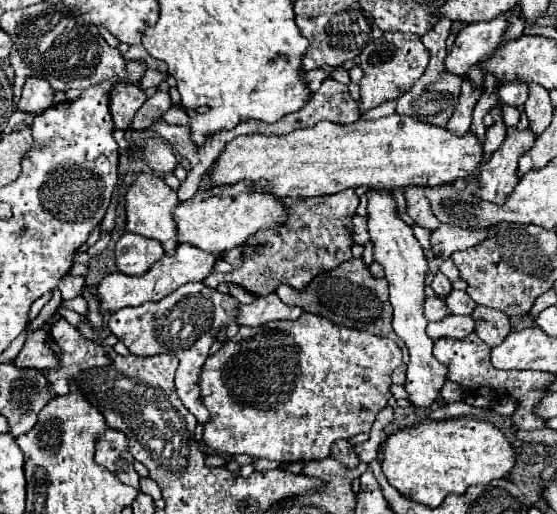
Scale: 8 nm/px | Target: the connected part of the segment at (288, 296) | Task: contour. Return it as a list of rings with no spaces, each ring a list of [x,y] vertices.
[[[351,259],[343,265],[339,265],[335,271],[327,271],[327,273],[315,277],[305,291],[293,291],[289,285],[281,285],[281,287],[277,287],[275,293],[277,293],[279,299],[283,299],[283,303],[301,307],[303,311],[313,313],[313,315],[321,315],[321,317],[337,323],[337,325],[345,325],[345,327],[369,331],[377,337],[393,339],[397,343],[397,347],[403,351],[403,363],[399,365],[397,371],[393,371],[393,383],[405,385],[405,367],[407,367],[409,355],[407,355],[405,343],[403,341],[399,343],[397,333],[391,327],[393,309],[391,309],[391,303],[389,303],[387,279],[373,277],[369,273],[369,267],[363,263],[363,259]]]

